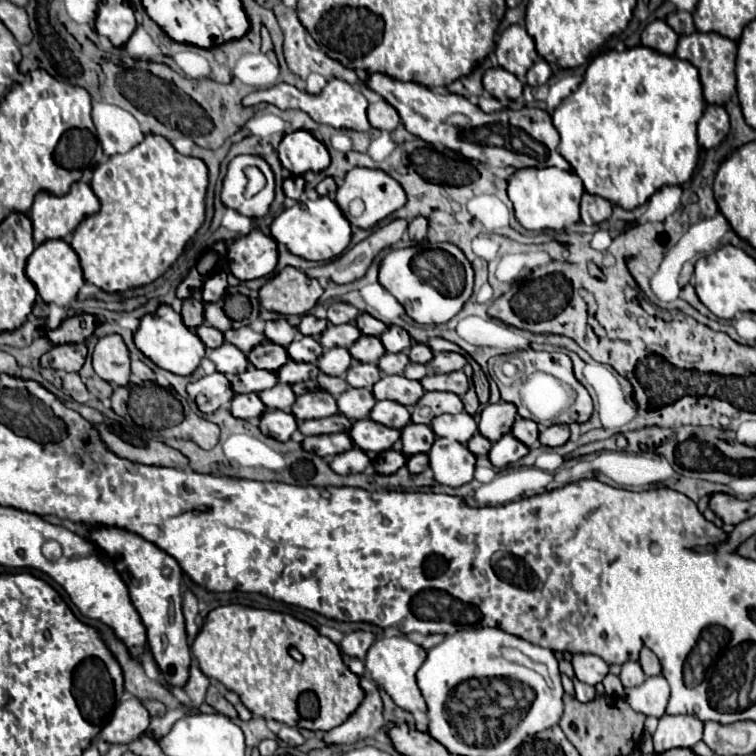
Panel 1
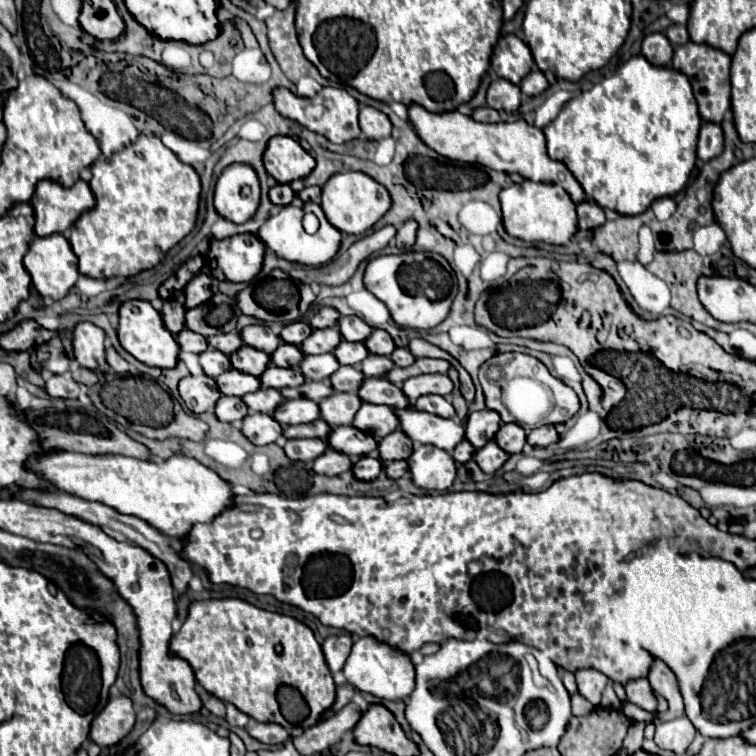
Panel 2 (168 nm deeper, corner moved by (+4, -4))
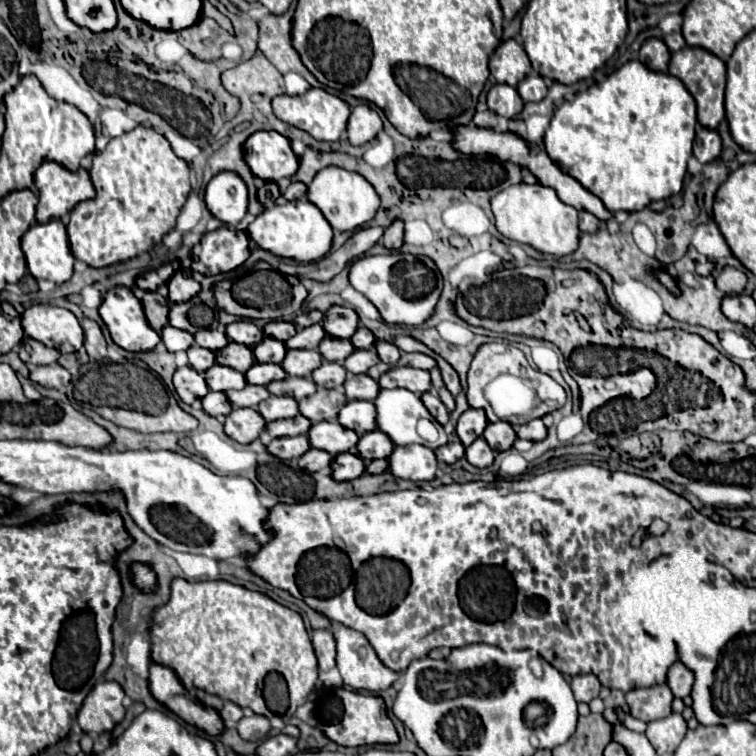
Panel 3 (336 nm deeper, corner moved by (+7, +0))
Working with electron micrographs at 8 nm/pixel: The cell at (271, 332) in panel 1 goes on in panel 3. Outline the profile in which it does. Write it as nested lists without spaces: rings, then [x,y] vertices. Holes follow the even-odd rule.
[[[240,320],[240,322],[228,324],[228,326],[226,326],[226,336],[228,336],[232,342],[244,344],[244,346],[248,346],[248,348],[254,348],[254,346],[260,344],[262,338],[264,338],[262,330],[260,330],[256,324],[248,322],[248,320]]]

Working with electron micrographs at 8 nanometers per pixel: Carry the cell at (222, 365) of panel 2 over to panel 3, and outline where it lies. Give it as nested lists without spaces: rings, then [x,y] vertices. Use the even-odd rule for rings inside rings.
[[[190,346],[186,350],[188,354],[188,364],[196,370],[196,372],[206,372],[216,360],[214,360],[214,352],[212,350],[206,350],[206,348],[200,348],[200,346]]]

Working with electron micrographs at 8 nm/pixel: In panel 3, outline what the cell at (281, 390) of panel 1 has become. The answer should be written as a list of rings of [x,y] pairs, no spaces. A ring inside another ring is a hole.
[[[246,384],[244,390],[228,390],[226,398],[230,400],[230,404],[234,408],[258,408],[258,404],[262,400],[266,400],[270,396],[270,392],[266,390],[266,386],[252,386]]]

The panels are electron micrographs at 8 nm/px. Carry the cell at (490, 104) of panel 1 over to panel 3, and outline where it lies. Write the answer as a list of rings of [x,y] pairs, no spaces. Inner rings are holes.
[[[490,110],[474,114],[474,126],[478,128],[496,128],[496,124],[498,124],[498,116]]]

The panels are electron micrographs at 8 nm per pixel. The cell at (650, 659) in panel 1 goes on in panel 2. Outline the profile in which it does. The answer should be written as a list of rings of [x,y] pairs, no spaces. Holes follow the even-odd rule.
[[[653,660],[647,680],[649,680],[651,688],[669,702],[669,718],[683,716],[683,700],[681,700],[677,680],[675,680],[673,672],[661,660]]]

